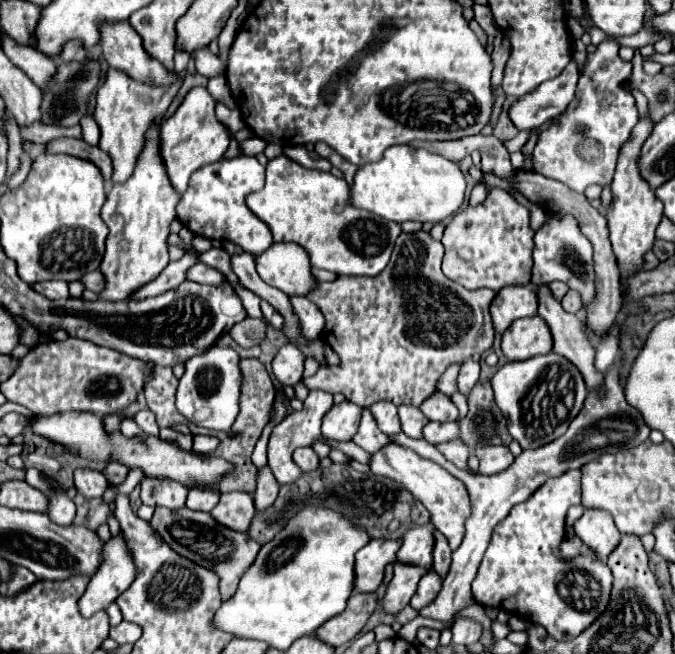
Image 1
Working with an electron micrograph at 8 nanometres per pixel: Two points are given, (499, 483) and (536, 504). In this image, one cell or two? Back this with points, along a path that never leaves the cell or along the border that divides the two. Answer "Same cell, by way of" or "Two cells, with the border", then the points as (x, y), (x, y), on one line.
Two cells, with the border (496, 527), (509, 516), (509, 513), (513, 507), (516, 507), (516, 504), (521, 504), (528, 500), (546, 480), (561, 476), (562, 474)

